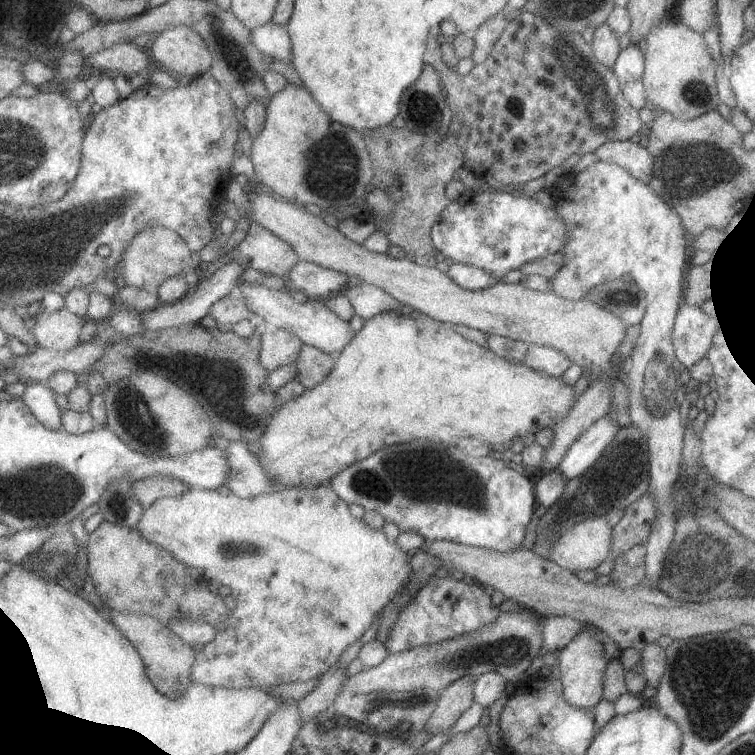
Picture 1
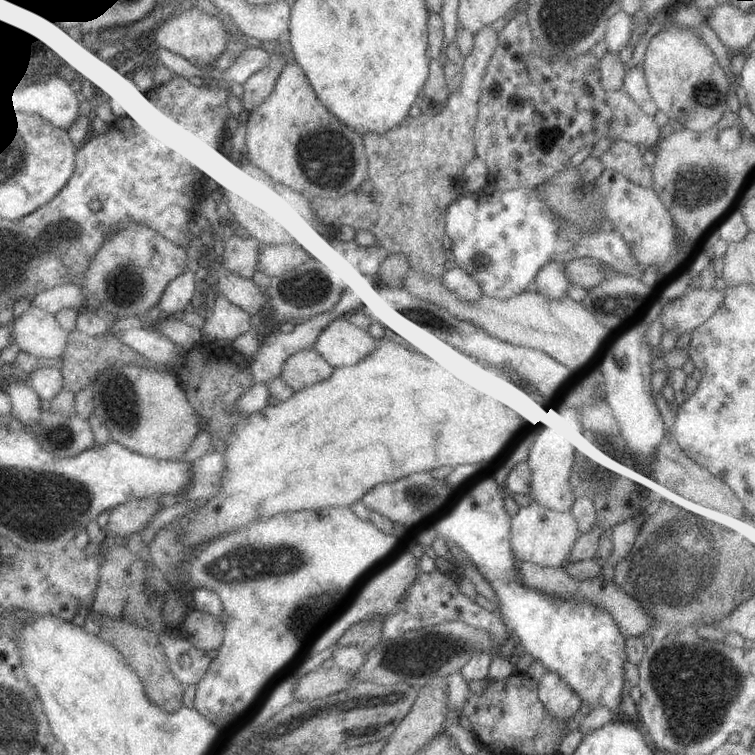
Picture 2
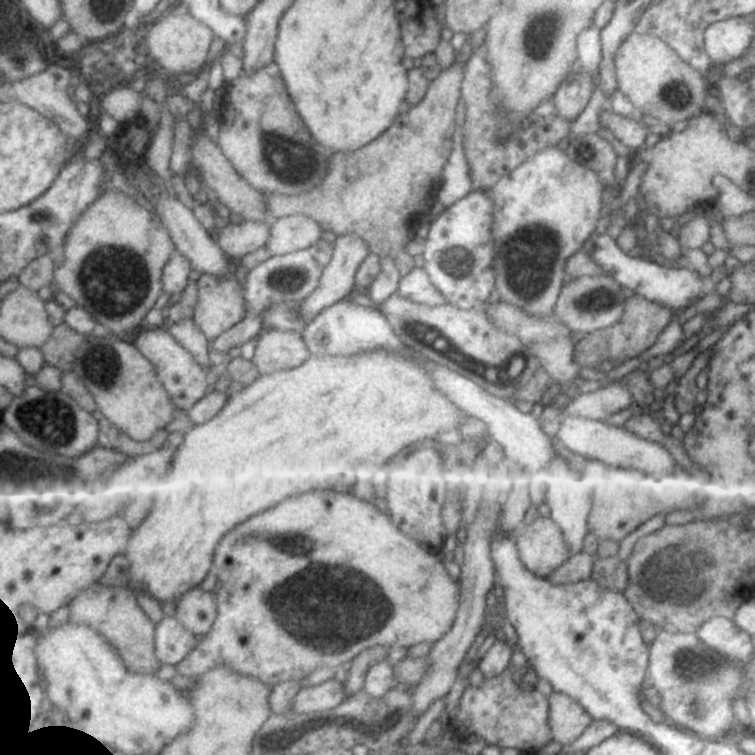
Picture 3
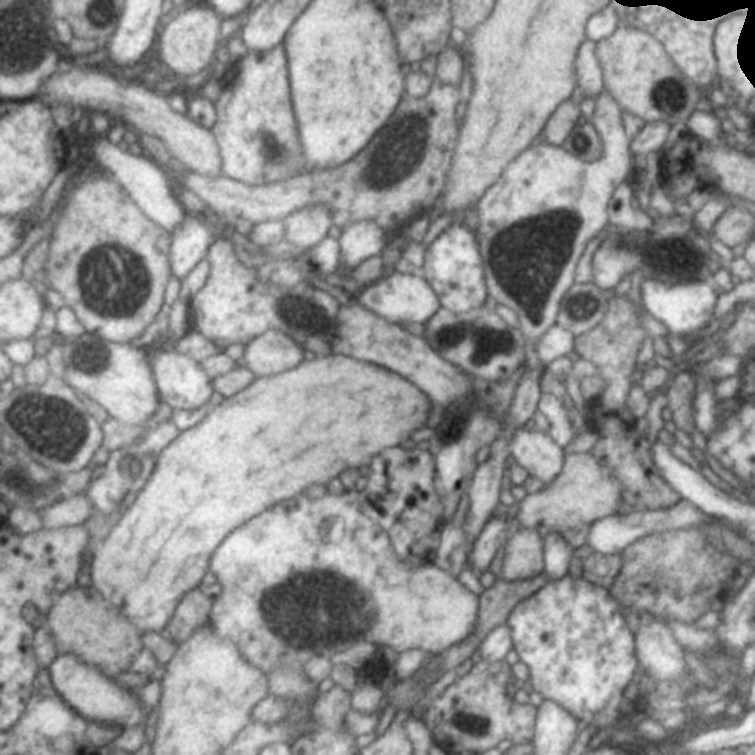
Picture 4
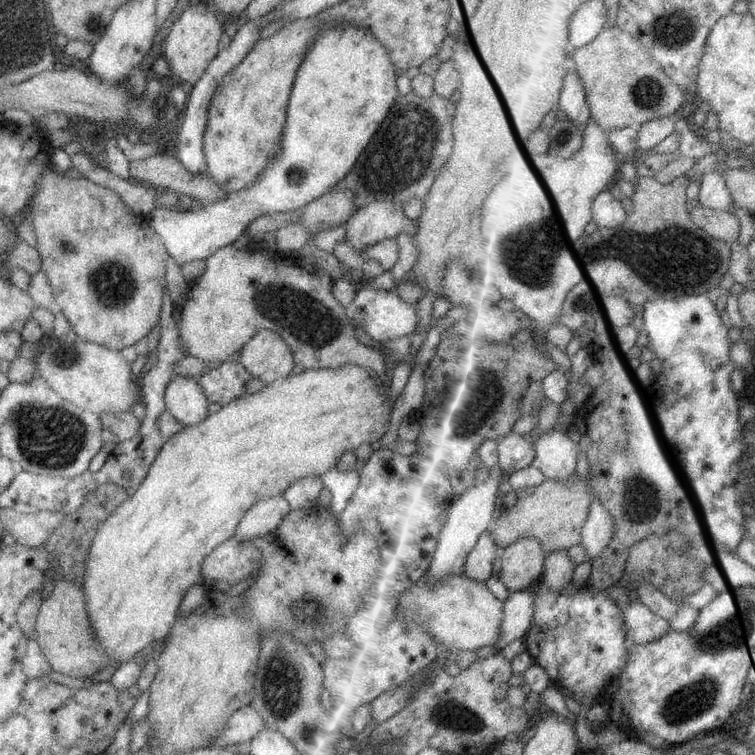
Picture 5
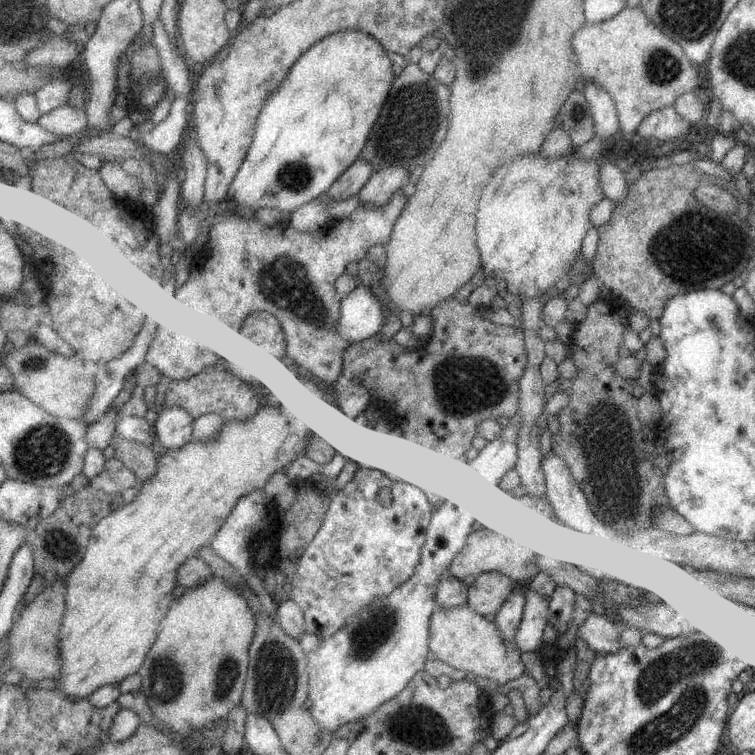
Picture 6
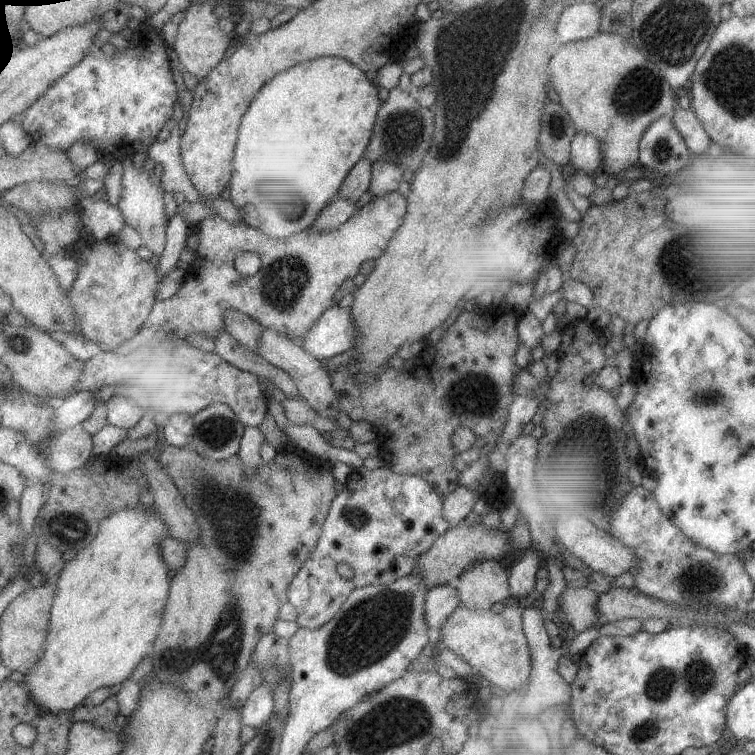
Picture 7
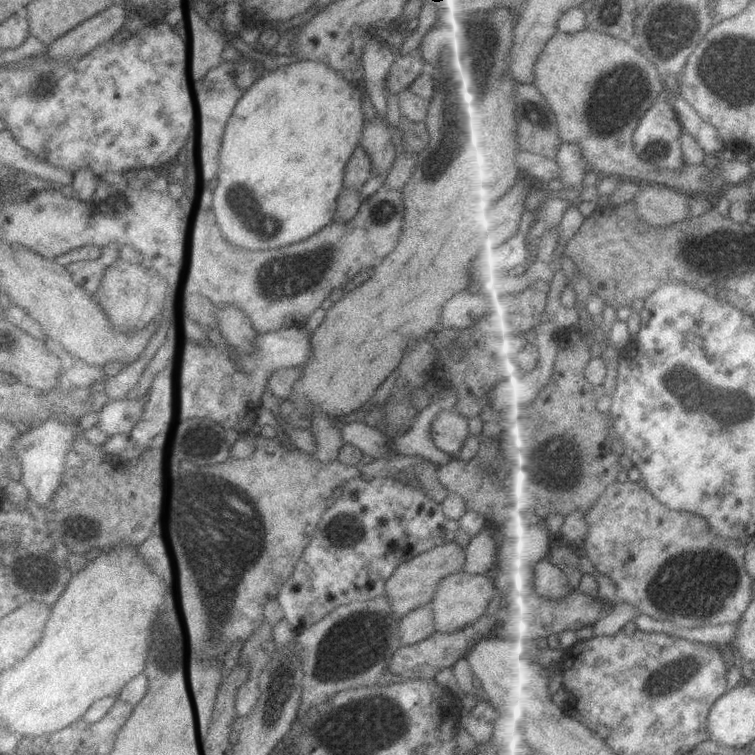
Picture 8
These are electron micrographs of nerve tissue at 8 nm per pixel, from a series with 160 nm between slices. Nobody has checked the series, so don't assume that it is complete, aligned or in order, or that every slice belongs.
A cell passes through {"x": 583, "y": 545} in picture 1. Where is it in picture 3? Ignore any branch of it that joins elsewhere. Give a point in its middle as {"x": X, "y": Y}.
{"x": 541, "y": 544}

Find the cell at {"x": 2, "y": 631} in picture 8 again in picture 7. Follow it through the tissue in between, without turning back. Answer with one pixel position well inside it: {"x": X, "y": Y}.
{"x": 22, "y": 628}

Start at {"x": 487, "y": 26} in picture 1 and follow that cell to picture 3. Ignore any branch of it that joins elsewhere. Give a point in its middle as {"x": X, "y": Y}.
{"x": 384, "y": 191}

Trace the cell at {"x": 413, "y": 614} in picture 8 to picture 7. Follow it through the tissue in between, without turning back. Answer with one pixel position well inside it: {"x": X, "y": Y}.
{"x": 440, "y": 601}

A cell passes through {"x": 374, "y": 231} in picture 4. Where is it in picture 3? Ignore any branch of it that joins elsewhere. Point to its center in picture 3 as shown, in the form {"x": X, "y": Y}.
{"x": 336, "y": 283}

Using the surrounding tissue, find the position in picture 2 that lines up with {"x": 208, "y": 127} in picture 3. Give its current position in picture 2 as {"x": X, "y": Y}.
{"x": 223, "y": 119}

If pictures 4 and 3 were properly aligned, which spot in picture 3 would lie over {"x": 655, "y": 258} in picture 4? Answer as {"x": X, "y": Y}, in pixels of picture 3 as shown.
{"x": 650, "y": 258}

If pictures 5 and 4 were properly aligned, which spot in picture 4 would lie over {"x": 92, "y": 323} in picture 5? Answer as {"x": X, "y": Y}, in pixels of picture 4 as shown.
{"x": 91, "y": 319}

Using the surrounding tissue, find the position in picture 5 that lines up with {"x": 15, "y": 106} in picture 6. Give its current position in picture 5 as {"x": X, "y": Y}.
{"x": 8, "y": 124}

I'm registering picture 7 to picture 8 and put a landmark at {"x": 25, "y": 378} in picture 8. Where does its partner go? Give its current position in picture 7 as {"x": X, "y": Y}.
{"x": 16, "y": 374}

